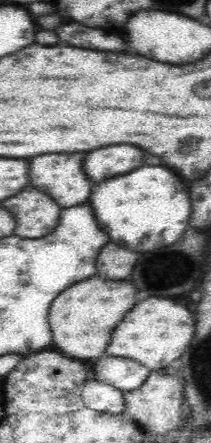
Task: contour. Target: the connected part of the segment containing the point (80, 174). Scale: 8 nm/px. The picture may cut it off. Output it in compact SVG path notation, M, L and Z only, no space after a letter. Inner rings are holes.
M82 152L34 156L30 160L30 184L52 197L63 209L85 203L88 201L94 184L84 174L84 158L86 154Z

